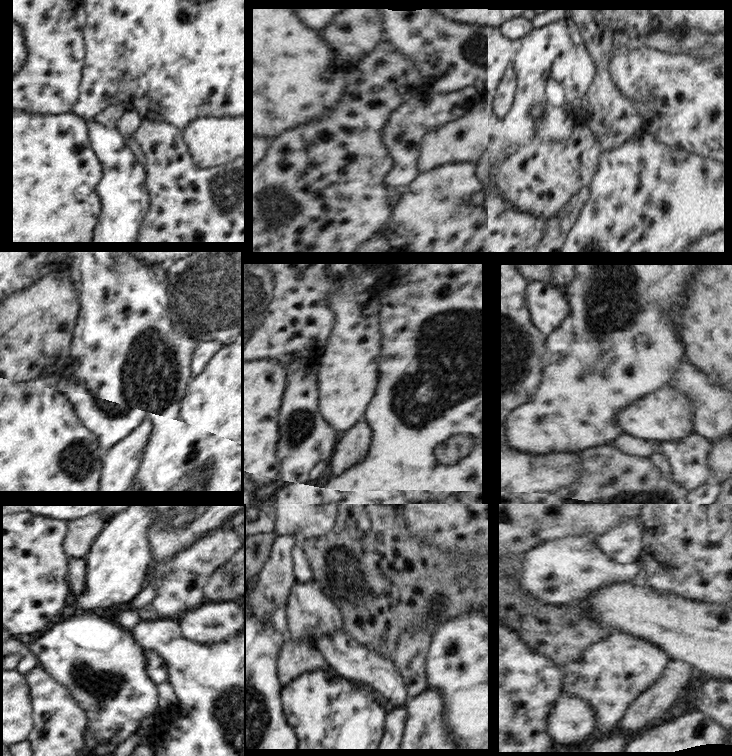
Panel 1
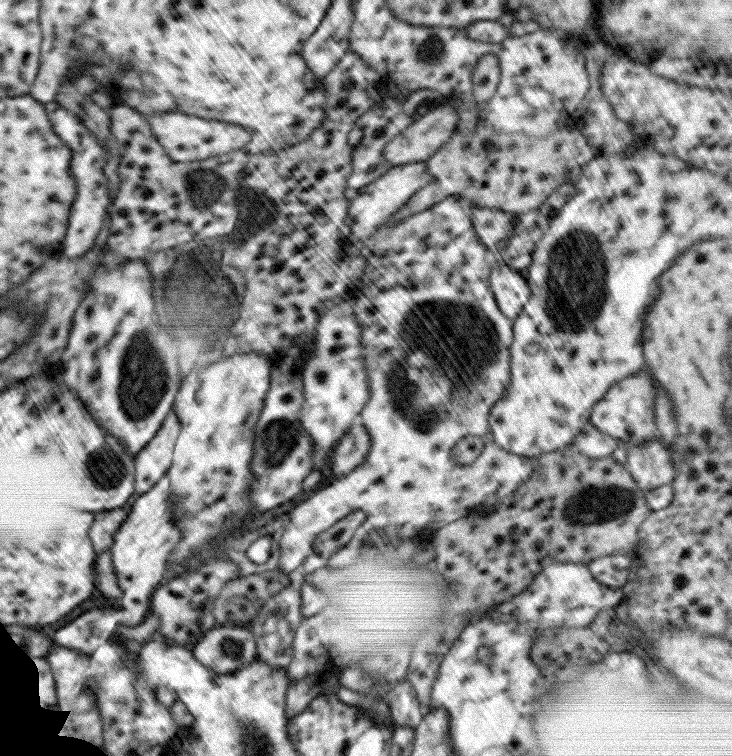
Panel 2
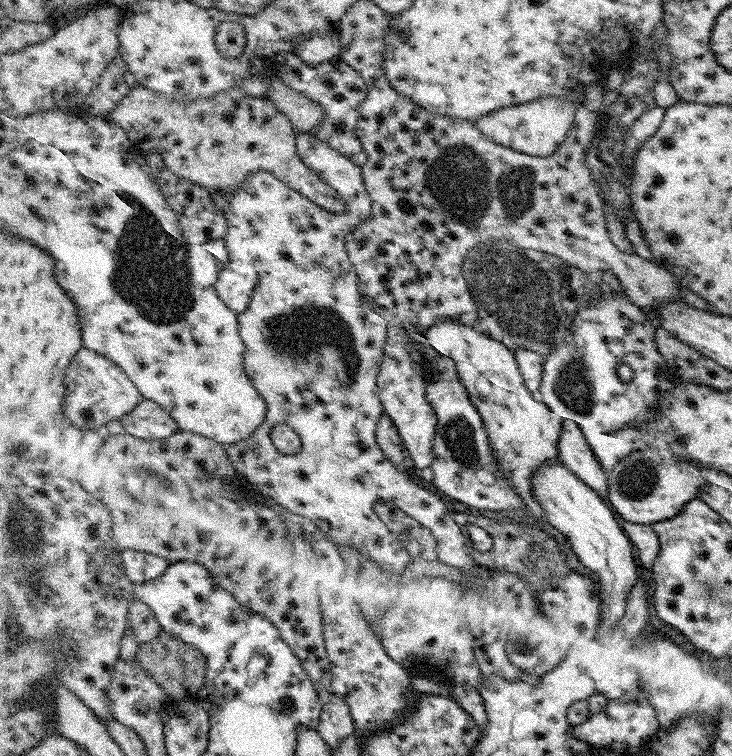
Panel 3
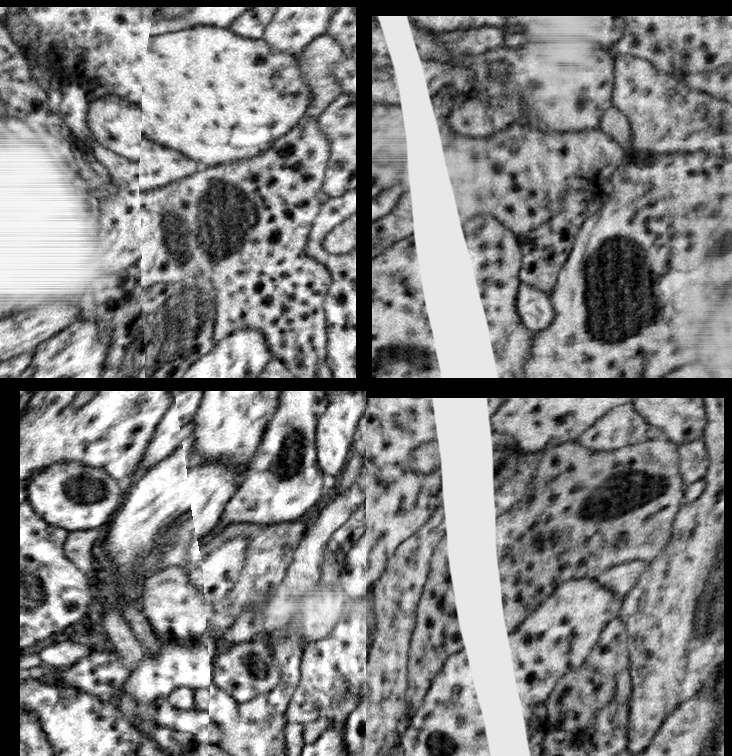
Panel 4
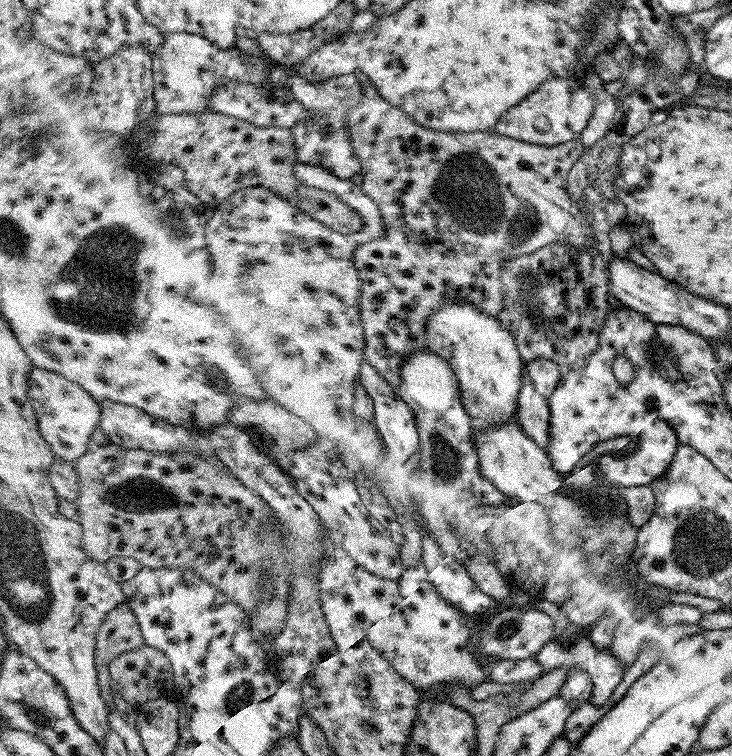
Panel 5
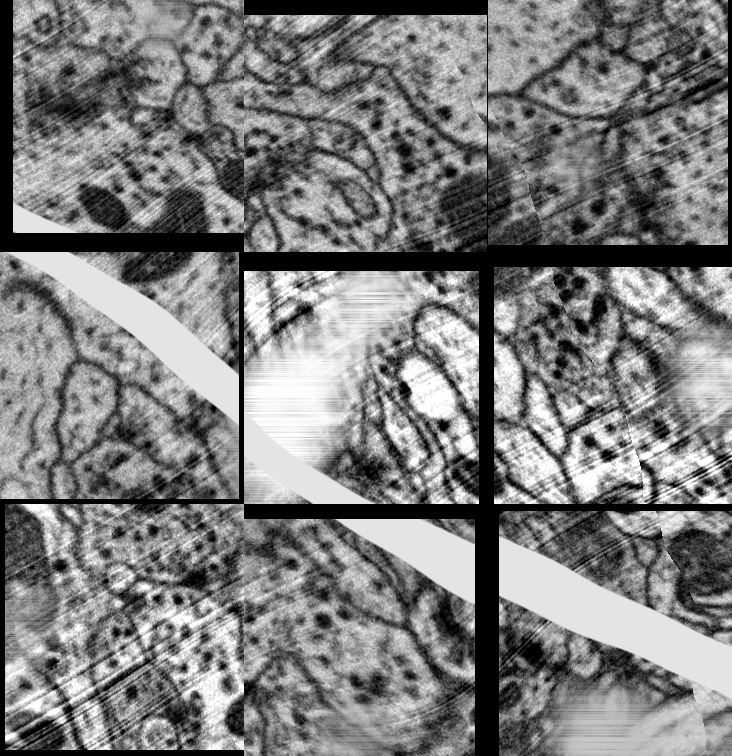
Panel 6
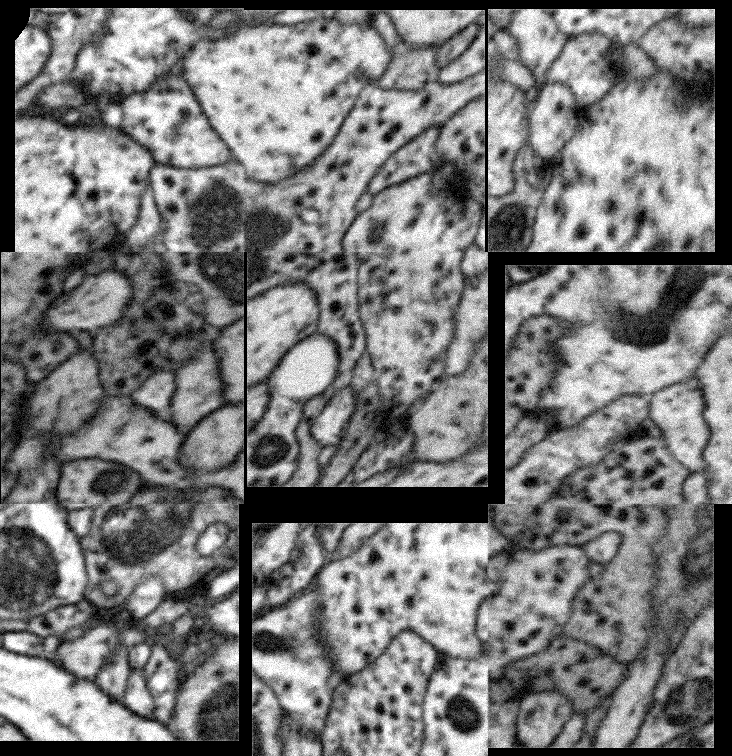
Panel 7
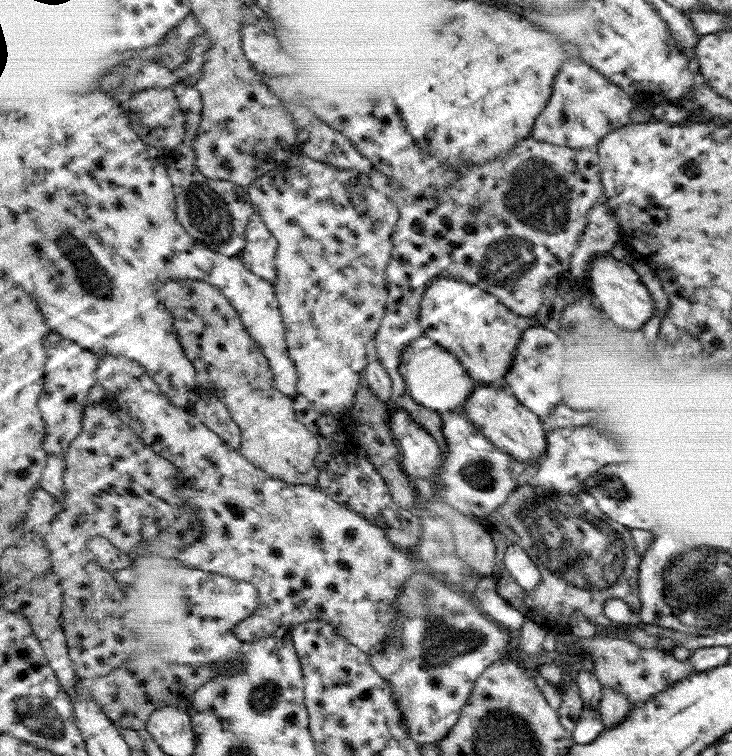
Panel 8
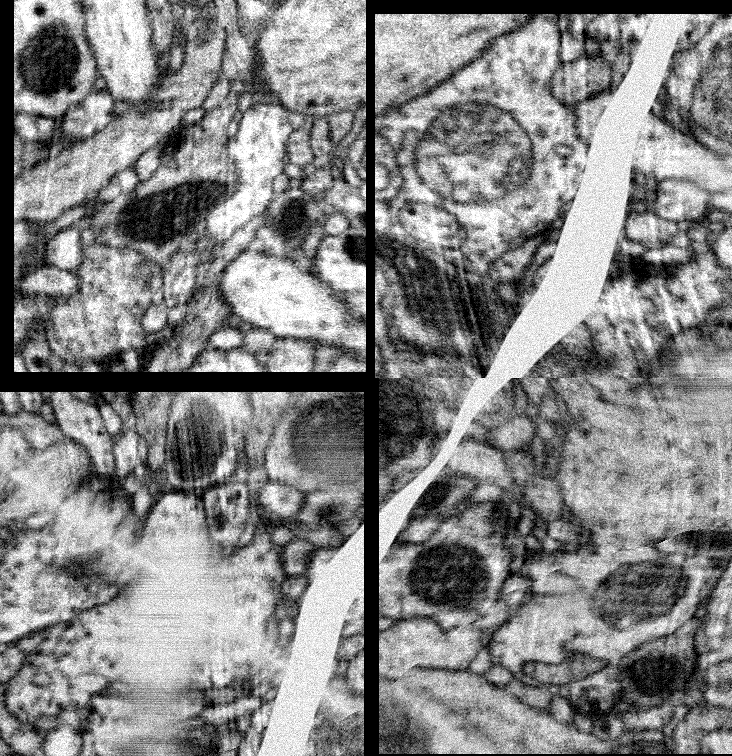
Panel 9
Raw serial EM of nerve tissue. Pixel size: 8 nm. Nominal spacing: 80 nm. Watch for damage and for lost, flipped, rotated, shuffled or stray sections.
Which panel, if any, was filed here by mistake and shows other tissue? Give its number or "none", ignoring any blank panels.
9

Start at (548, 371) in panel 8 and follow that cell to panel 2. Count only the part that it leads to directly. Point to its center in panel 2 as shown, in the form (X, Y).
(151, 463)

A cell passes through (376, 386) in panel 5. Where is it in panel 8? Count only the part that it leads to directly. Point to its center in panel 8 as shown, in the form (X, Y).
(422, 454)

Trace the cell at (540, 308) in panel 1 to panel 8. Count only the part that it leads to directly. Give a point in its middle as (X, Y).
(260, 255)

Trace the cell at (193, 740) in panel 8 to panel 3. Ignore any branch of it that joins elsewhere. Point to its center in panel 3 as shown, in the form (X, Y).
(188, 730)

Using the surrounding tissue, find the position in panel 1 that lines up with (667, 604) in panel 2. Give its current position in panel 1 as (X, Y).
(683, 583)

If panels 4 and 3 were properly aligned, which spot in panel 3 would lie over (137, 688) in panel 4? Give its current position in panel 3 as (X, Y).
(634, 699)

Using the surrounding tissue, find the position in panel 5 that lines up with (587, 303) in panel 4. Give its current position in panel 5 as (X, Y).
(137, 290)

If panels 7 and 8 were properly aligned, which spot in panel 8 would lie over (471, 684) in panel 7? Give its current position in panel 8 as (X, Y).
(257, 663)

